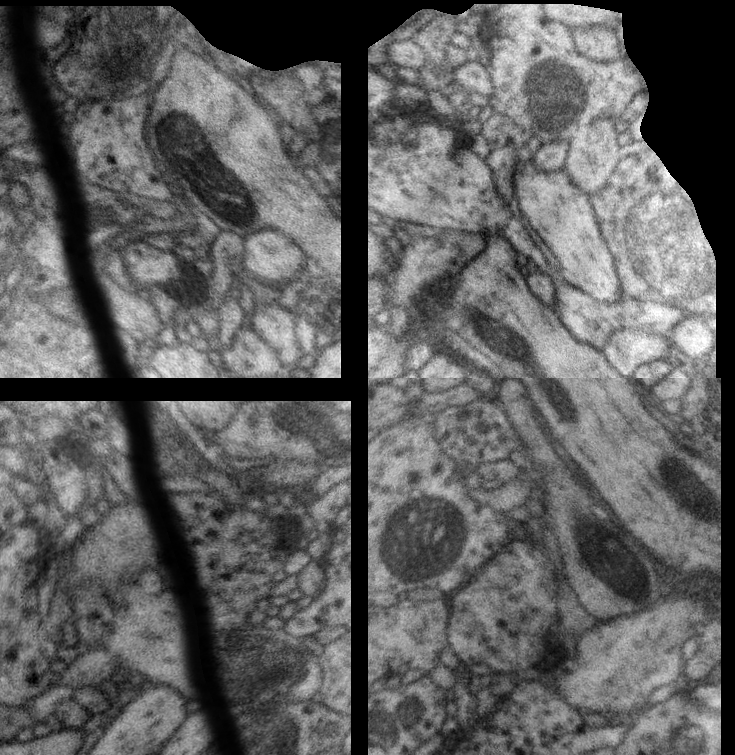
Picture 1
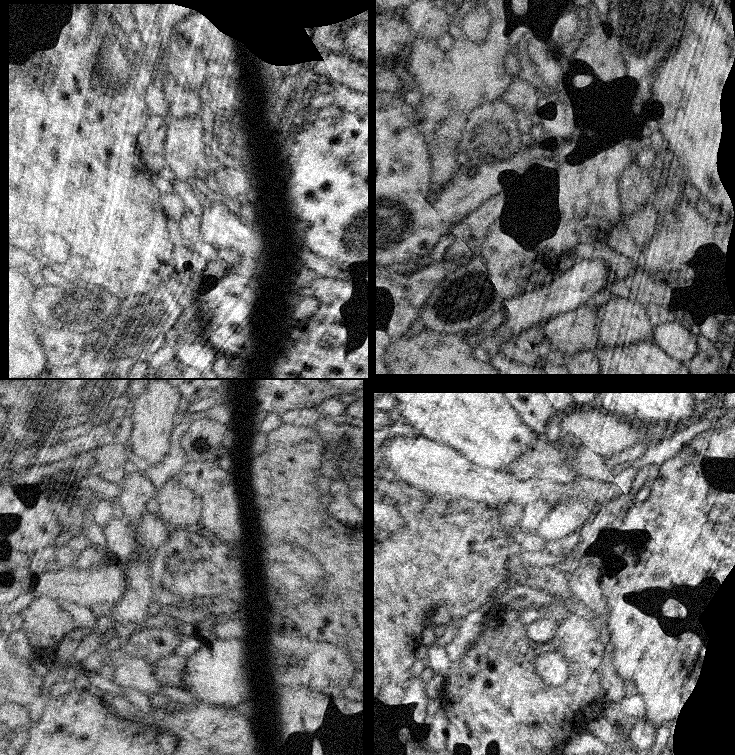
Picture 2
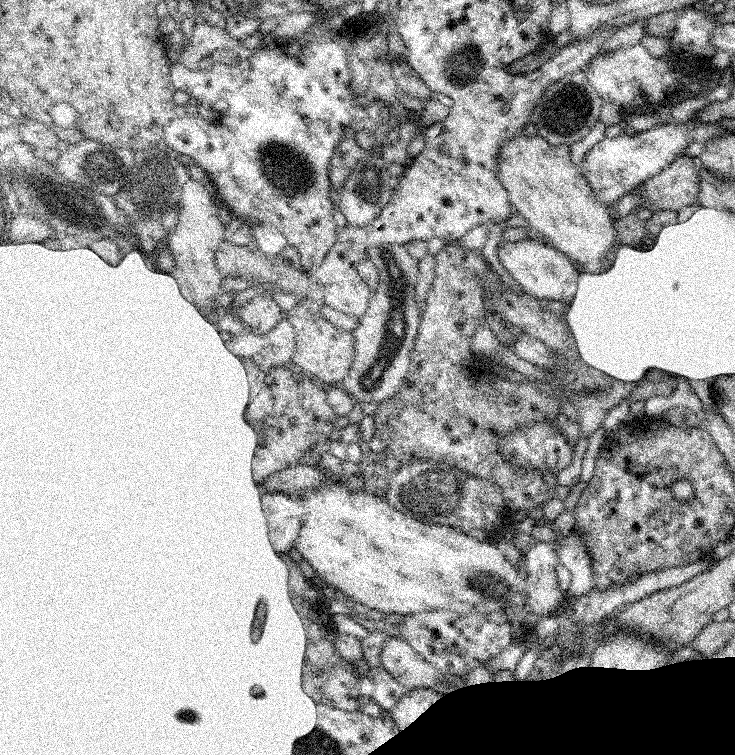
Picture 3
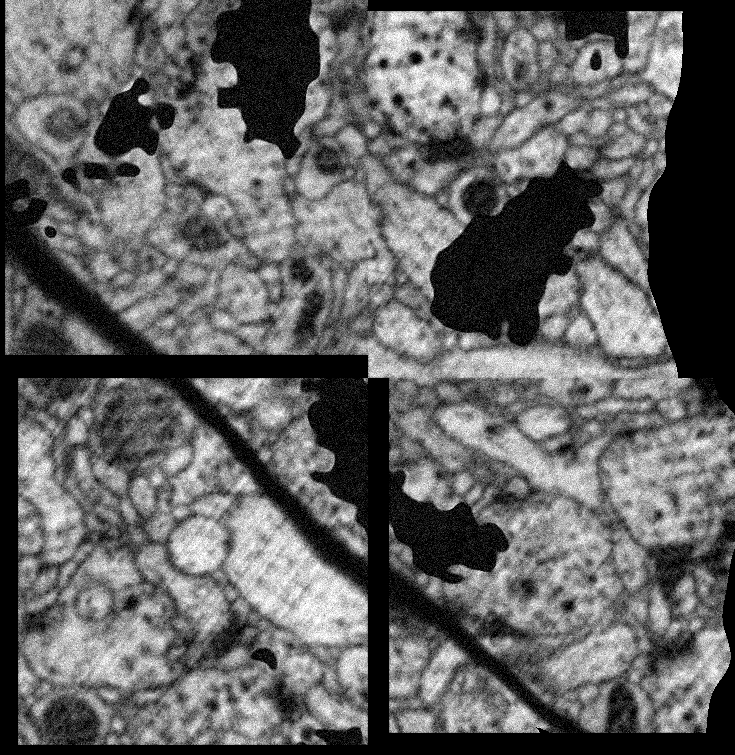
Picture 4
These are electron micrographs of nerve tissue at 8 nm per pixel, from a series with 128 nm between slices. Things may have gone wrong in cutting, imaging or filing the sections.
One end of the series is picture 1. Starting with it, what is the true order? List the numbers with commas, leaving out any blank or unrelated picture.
1, 4, 3, 2

